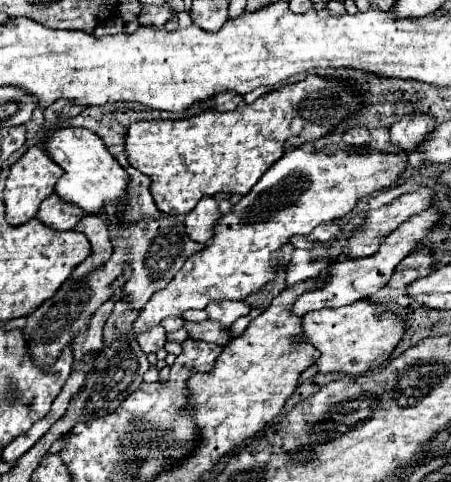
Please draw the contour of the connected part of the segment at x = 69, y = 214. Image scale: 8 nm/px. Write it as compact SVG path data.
M55 192L51 194L51 198L43 200L43 206L39 206L37 218L57 230L71 230L81 218L85 216L85 212L69 202L63 202Z

